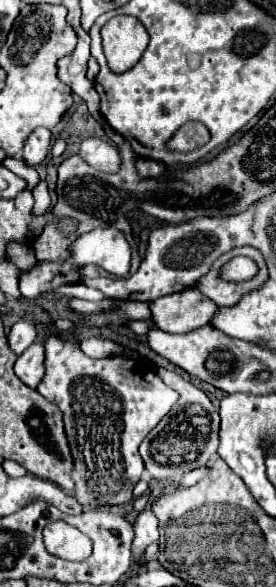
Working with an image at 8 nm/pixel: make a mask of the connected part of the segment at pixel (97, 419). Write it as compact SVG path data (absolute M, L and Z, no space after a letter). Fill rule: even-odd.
M50 336L44 346L46 346L46 360L44 360L46 374L38 384L38 392L46 400L56 404L64 414L64 428L74 458L74 470L72 470L74 498L90 510L100 506L116 506L130 502L132 490L144 472L144 462L142 456L138 454L138 446L146 438L146 434L162 420L162 416L166 416L166 412L170 412L170 408L176 404L178 392L166 386L158 378L156 370L148 364L138 362L136 370L136 362L122 358L94 360L84 356L84 352L78 350L78 344L74 340L60 340L56 336Z

